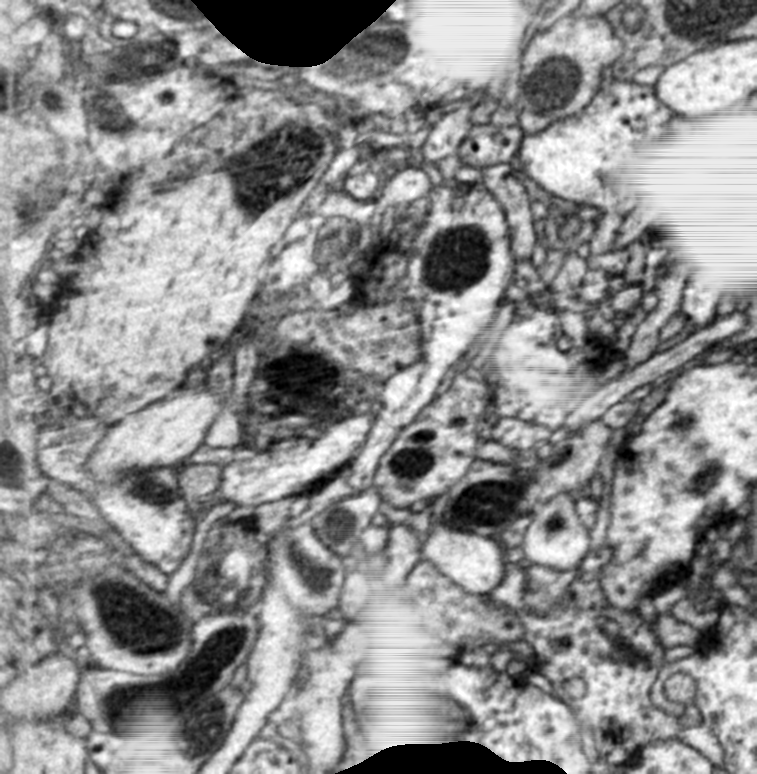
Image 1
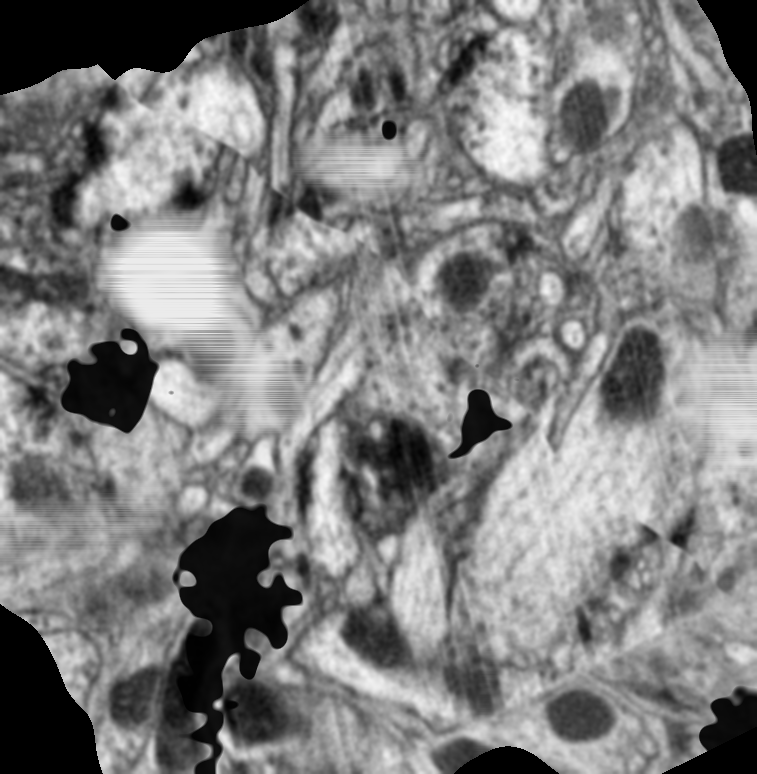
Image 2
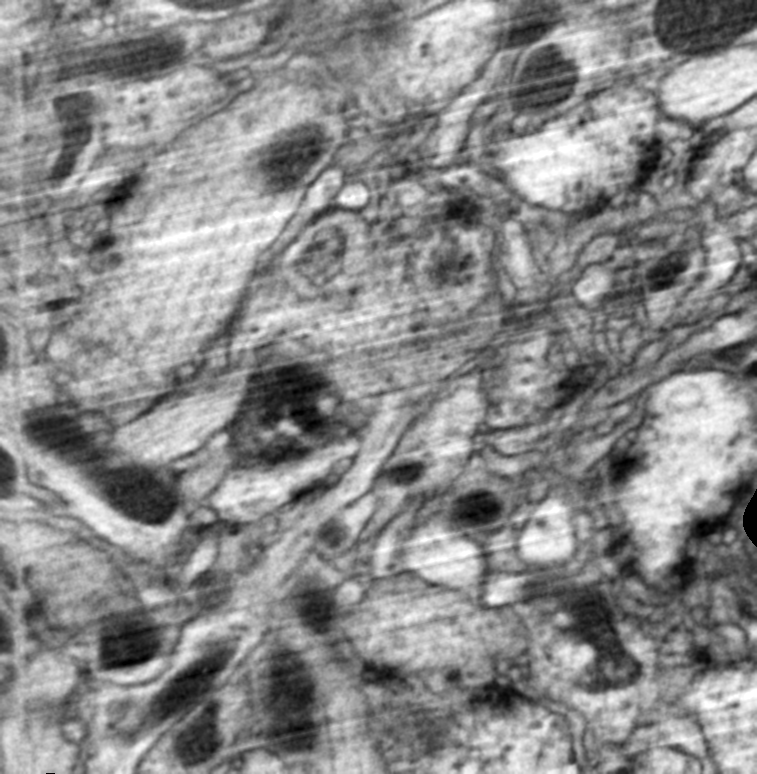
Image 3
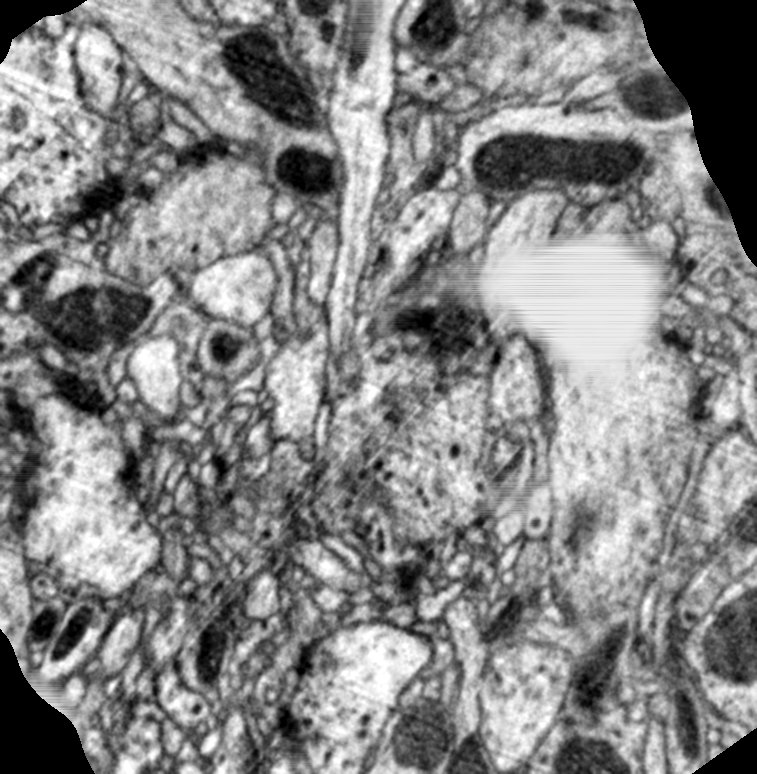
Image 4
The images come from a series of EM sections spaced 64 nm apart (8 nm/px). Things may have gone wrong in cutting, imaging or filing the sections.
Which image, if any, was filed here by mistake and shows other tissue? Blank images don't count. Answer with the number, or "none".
none

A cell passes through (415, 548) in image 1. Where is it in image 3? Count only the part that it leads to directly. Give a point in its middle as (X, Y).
(385, 559)

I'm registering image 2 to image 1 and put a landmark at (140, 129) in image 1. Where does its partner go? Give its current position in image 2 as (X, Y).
(729, 484)

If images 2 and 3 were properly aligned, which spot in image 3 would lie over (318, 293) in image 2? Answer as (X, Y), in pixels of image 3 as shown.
(476, 393)

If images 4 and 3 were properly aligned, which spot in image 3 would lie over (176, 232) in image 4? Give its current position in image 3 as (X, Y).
(454, 631)

